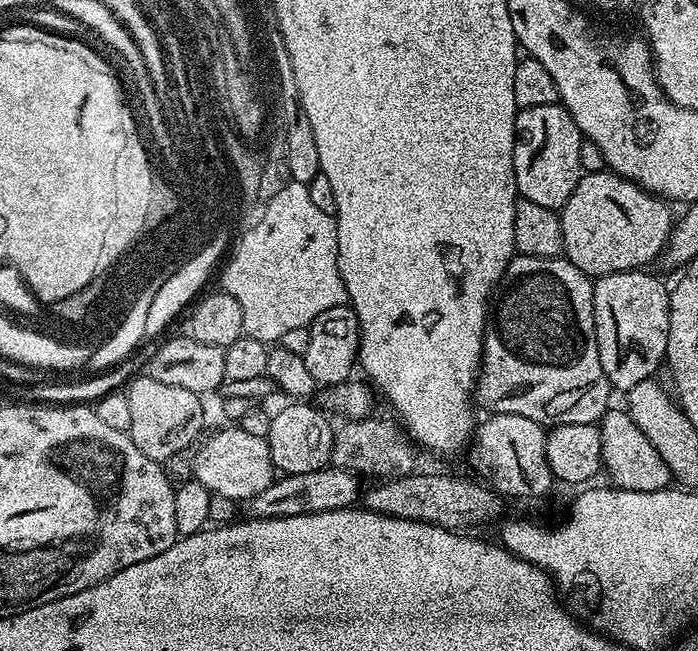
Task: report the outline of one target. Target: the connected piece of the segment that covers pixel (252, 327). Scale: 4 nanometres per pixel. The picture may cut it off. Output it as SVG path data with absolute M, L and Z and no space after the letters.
M289 179L287 182L281 183L277 192L273 197L270 197L265 206L264 213L261 215L261 220L252 229L245 231L239 239L235 241L234 250L236 253L232 257L227 257L228 265L224 268L224 273L221 274L220 280L222 290L226 294L230 294L230 298L234 298L238 302L238 306L242 306L242 326L244 327L244 335L261 340L263 344L271 345L273 342L278 342L282 338L282 334L288 333L290 330L298 330L299 328L308 328L314 318L318 318L318 314L322 314L322 310L330 310L330 306L338 306L345 303L346 293L344 291L344 283L340 277L338 270L338 230L333 216L318 210L318 206L314 206L313 199L308 193L308 185L298 182L297 180Z

